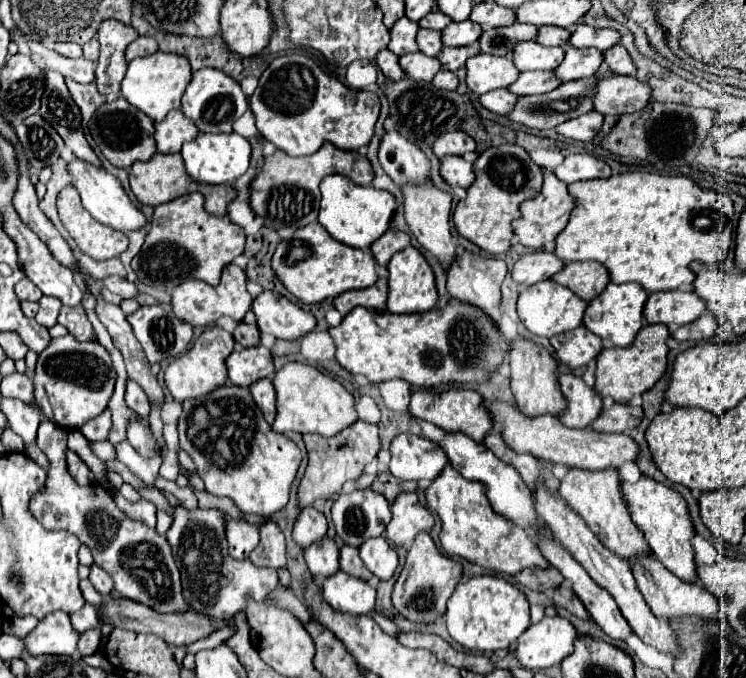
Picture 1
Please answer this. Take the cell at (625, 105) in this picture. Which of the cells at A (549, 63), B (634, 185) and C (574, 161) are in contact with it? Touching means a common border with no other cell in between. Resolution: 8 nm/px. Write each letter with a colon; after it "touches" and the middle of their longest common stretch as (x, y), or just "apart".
A: apart
B: apart
C: apart

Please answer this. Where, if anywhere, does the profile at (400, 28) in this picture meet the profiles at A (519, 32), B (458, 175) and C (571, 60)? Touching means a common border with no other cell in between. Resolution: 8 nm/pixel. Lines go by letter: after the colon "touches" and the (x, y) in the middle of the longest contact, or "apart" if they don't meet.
A: apart
B: apart
C: apart

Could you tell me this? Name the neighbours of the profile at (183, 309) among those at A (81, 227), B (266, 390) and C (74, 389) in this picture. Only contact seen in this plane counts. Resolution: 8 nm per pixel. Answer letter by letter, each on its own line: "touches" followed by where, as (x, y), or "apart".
A: apart
B: apart
C: apart

